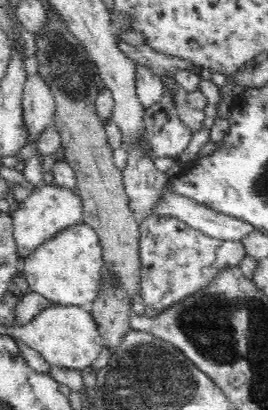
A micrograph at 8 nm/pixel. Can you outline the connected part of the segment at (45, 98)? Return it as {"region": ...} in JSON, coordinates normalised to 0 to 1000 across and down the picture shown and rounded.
{"region":[[[146,171],[104,180],[86,212],[90,290],[112,322],[112,344],[71,373],[71,388],[90,393],[131,378],[134,349],[123,341],[172,315],[198,310],[209,276],[201,224]]]}

